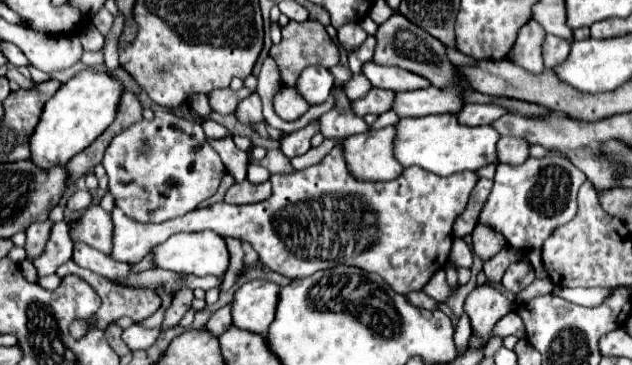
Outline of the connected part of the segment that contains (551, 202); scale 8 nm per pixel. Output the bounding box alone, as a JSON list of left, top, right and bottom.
[478,154,586,252]

